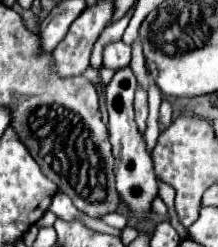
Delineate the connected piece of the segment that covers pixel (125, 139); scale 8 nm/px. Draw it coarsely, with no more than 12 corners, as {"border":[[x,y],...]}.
{"border":[[130,66],[106,84],[116,188],[148,218],[158,194],[152,158],[134,122]]}

